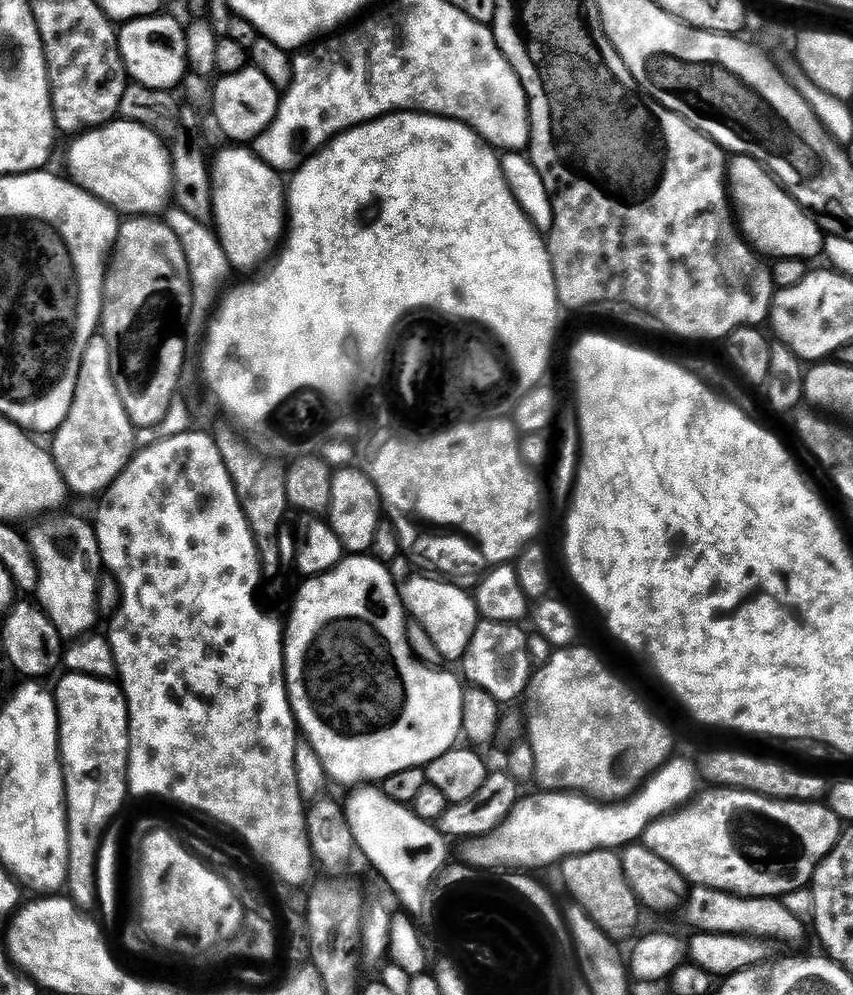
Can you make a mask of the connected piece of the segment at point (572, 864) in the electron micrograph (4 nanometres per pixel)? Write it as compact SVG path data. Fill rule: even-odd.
M603 848L577 856L567 856L558 871L564 879L564 888L573 896L575 907L581 908L591 920L617 942L624 939L640 924L642 905L636 899L630 882L626 882L626 870L622 870L620 852Z

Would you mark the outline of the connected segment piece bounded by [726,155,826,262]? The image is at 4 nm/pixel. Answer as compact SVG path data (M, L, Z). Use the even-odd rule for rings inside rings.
M733 155L726 164L726 183L738 227L757 253L768 258L785 256L809 262L823 253L826 236L819 223L763 164L749 156Z

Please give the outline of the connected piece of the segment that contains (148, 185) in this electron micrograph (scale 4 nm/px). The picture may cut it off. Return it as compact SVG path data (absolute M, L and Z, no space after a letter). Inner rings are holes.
M117 118L103 128L95 128L92 132L85 132L75 137L71 143L67 175L72 183L84 188L91 196L98 197L103 204L109 204L125 217L156 216L169 207L173 199L172 157L169 145L157 132L152 132L146 126L138 126L129 120Z

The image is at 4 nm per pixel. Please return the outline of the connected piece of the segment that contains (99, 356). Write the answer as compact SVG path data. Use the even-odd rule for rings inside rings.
M103 334L90 338L86 354L82 354L70 414L66 414L62 426L51 440L52 457L69 493L76 495L77 492L80 496L95 497L103 493L118 478L118 474L122 474L137 451L138 432L126 414L126 406L122 406L122 398L118 398L118 386L114 386L114 374L110 374L110 346L106 346Z

